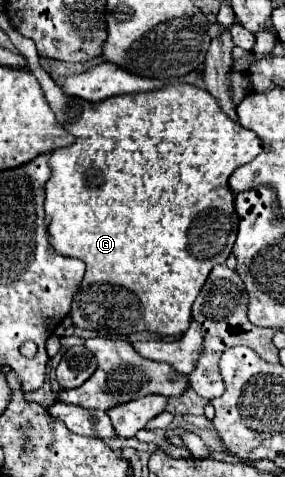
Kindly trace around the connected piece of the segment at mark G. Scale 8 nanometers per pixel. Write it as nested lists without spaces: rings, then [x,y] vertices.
[[[40,65],[30,67],[30,71],[38,77],[42,89],[44,89],[44,95],[46,95],[56,119],[60,121],[60,125],[76,137],[76,141],[70,147],[56,149],[50,153],[52,177],[46,183],[46,203],[44,203],[44,209],[48,215],[50,245],[60,255],[78,257],[86,263],[84,279],[80,283],[80,289],[76,291],[76,297],[74,297],[72,309],[70,309],[70,317],[72,317],[74,325],[82,327],[82,329],[100,331],[106,335],[130,335],[136,331],[154,331],[158,335],[182,335],[182,333],[186,333],[186,329],[190,327],[190,319],[192,319],[190,307],[194,303],[194,297],[200,293],[200,289],[202,289],[208,273],[214,269],[214,265],[224,263],[228,259],[228,255],[232,253],[234,241],[236,241],[238,213],[234,209],[234,193],[228,187],[228,177],[232,175],[232,171],[250,163],[252,159],[256,159],[264,151],[262,141],[258,139],[258,135],[254,131],[244,129],[238,121],[232,121],[222,111],[216,97],[212,97],[206,89],[190,85],[190,83],[166,83],[164,87],[154,89],[154,91],[114,95],[114,97],[108,97],[100,103],[88,103],[84,99],[62,95],[60,89],[50,79],[50,75]]]

